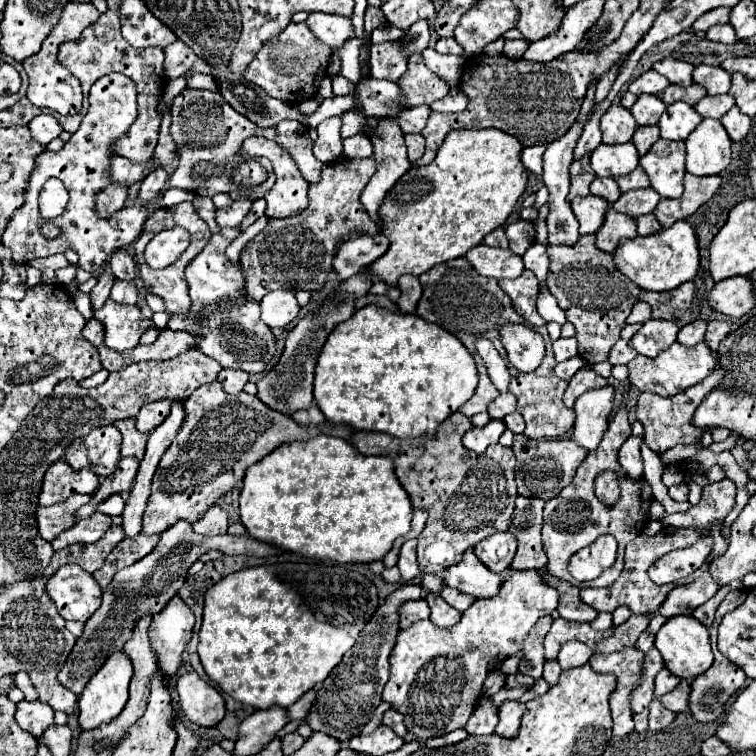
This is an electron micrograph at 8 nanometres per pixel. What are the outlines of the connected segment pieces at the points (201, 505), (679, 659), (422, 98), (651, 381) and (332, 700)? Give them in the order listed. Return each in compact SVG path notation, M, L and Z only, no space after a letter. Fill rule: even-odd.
M220 381L198 387L186 401L184 411L184 423L162 455L152 479L152 495L142 525L142 533L146 535L160 535L180 519L188 523L198 521L222 495L232 491L232 487L244 479L250 465L258 463L286 441L312 439L316 435L350 439L356 433L352 427L332 425L328 421L302 427L294 423L290 415L266 407L258 397L244 391L238 395L226 395Z
M674 617L668 619L662 629L656 633L656 647L664 659L666 669L682 679L694 679L704 673L712 665L712 649L710 649L710 635L708 629L694 617Z
M420 53L410 55L408 71L398 79L398 87L402 87L402 103L406 103L406 107L430 105L450 91L450 87L422 63Z
M676 341L654 359L644 357L644 355L636 355L636 359L630 361L630 383L634 387L638 387L642 393L672 397L672 395L700 383L704 377L708 377L712 373L714 365L716 365L716 357L714 357L714 353L710 351L710 347L706 343L686 347L686 345L680 345Z
M402 585L398 591L394 591L384 605L378 607L374 617L366 623L366 627L360 633L360 639L356 645L344 655L342 663L332 669L332 673L322 683L316 701L308 715L302 721L290 721L284 729L278 731L278 737L296 731L302 723L306 723L314 733L326 733L338 741L348 741L356 735L360 735L360 729L370 721L370 715L374 709L382 703L382 689L388 681L388 655L394 649L394 641L398 635L398 609L408 599L420 599L422 589L418 585Z

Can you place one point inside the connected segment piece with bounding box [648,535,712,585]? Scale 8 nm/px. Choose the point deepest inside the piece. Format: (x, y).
(679, 564)

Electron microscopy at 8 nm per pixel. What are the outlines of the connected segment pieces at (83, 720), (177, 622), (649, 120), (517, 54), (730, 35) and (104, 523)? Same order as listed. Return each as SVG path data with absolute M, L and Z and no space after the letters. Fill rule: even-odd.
M116 651L112 655L106 657L106 663L102 669L98 669L98 673L86 683L80 701L78 701L78 725L82 731L90 731L96 729L104 723L108 723L110 719L114 719L126 705L128 701L128 683L132 679L132 663L128 659L128 655L124 651Z
M174 597L158 615L152 617L148 629L150 645L166 685L182 665L182 653L192 637L192 629L194 613L180 597Z
M640 95L630 109L638 125L656 125L664 111L666 111L666 105L654 95Z
M506 41L504 55L510 59L522 59L522 53L526 51L526 47L528 47L526 41Z
M728 23L726 25L714 25L706 31L706 39L718 41L718 43L736 43L736 33Z
M94 513L92 517L88 519L80 519L72 529L60 533L60 537L56 537L52 541L52 547L58 551L58 549L64 549L72 543L94 543L98 541L106 529L110 529L112 525L112 517L108 515L102 515L102 513Z

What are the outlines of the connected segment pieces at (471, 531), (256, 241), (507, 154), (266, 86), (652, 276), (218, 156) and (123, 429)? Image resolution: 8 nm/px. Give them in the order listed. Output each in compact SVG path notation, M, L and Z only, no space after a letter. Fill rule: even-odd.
M456 411L450 415L450 419L442 421L442 427L438 427L436 437L432 439L394 439L386 433L368 433L358 431L350 441L356 445L356 449L364 455L388 455L396 467L396 475L410 495L410 501L414 509L426 509L430 513L428 523L424 531L418 535L418 563L422 573L442 575L450 565L458 563L462 559L462 553L466 549L476 547L482 539L506 531L512 523L514 513L514 501L518 497L516 483L514 483L514 453L508 447L492 445L486 453L476 455L474 451L468 451L462 445L462 435L466 429L470 429L470 419Z
M338 159L322 167L318 183L310 183L310 205L300 215L270 219L270 223L242 249L240 261L246 275L246 295L260 301L276 289L320 291L332 271L332 251L338 239L354 227L376 231L360 203L360 193L374 175L374 159Z
M456 129L448 133L442 147L438 149L436 159L430 165L412 167L398 179L392 191L388 191L386 201L380 207L380 217L386 221L384 235L390 239L390 247L368 269L382 277L388 285L396 285L398 277L406 273L422 275L434 265L462 257L466 251L480 245L484 235L506 223L518 199L526 191L528 171L520 161L522 149L524 147L514 137L498 129Z
M290 23L280 35L270 39L258 51L256 59L248 65L244 77L250 83L262 87L270 97L298 105L318 95L318 87L326 77L330 55L332 49L324 45L320 39L316 39L314 33L306 27L306 23Z
M676 221L672 227L648 237L620 239L618 249L614 251L614 265L622 275L626 275L644 291L672 291L678 285L692 281L698 273L700 259L694 229L686 221Z
M186 89L184 93L180 93L174 99L170 133L172 133L172 137L176 141L176 147L178 147L178 153L180 153L178 169L170 177L170 185L172 187L180 187L180 189L188 189L188 191L198 191L198 195L204 195L204 197L214 197L216 193L230 193L230 197L234 201L244 197L244 193L238 191L230 183L230 167L238 159L238 151L240 151L242 143L248 137L258 135L258 125L256 123L252 123L250 119L246 119L244 115L234 111L222 99L222 95L218 95L214 91L190 91L190 89ZM200 161L210 161L210 163L226 165L226 173L214 175L210 179L200 177L200 175L196 177L192 173L192 169L194 169L194 163L200 163Z
M124 419L114 423L118 427L118 431L122 433L124 441L122 441L122 457L130 457L134 455L138 461L142 461L144 455L144 447L148 441L148 435L142 435L136 429L136 419Z

